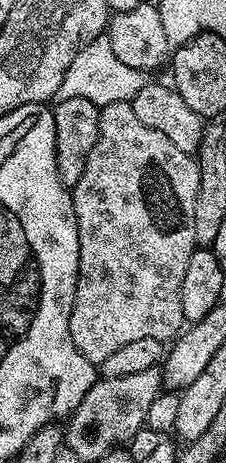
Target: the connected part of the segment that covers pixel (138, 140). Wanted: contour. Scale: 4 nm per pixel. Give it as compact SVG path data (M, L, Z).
M117 101L101 106L98 110L98 138L88 155L88 163L84 163L84 175L80 175L80 183L72 187L74 210L76 211L76 227L80 243L80 259L78 260L78 282L74 306L70 316L70 334L72 343L94 366L101 366L112 351L132 343L135 339L156 339L163 343L177 338L183 332L182 308L180 307L180 283L184 283L184 270L188 267L188 259L192 259L196 248L196 191L200 187L200 171L197 160L191 154L180 151L160 131L147 127L132 111L130 102Z

